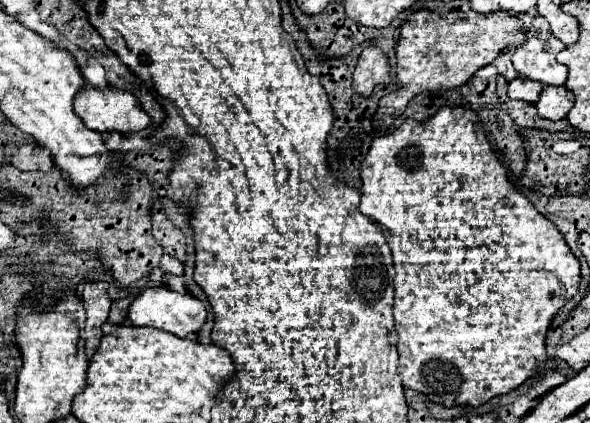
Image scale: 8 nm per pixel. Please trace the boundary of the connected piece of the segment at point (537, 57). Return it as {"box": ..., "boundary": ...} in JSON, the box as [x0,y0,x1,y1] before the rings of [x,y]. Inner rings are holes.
{"box":[510,17,568,85],"boundary":[[[534,17],[532,27],[526,31],[526,41],[520,47],[510,47],[510,59],[520,77],[534,79],[542,85],[564,85],[568,67],[556,61],[558,51],[566,45],[550,33],[544,17]]]}

